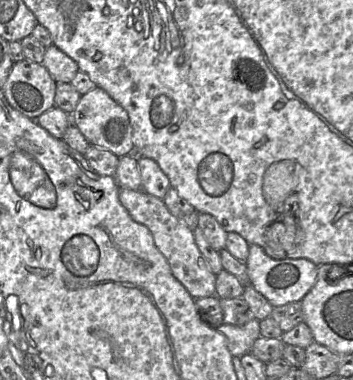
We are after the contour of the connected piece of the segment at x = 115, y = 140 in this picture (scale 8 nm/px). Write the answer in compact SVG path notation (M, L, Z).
M95 87L80 97L70 115L70 123L79 129L90 145L106 149L119 158L134 152L132 126L126 110L100 87Z

